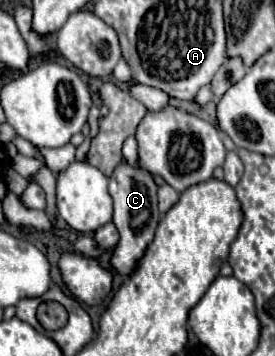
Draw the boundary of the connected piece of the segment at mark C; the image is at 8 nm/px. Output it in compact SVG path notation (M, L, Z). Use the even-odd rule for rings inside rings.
M125 161L119 163L119 167L113 171L109 177L109 193L115 203L113 211L113 223L119 231L119 241L113 249L113 255L109 259L111 269L119 275L129 277L139 259L143 257L147 245L153 241L155 227L159 223L159 209L157 209L157 185L153 181L153 175L139 169L139 167L129 167Z

